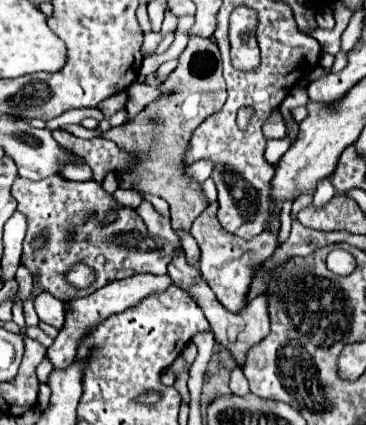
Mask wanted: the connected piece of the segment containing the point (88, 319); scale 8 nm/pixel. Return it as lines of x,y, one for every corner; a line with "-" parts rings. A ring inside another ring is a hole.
136,274
136,276
124,278
124,280
116,280
112,284
106,284
104,288
92,292
90,296
70,300
68,310
66,310
64,326
62,326
60,334
56,336
54,344
48,348
48,358
52,360
54,368
66,368
66,366
72,364
72,360
76,356
76,344
80,344
80,336
84,336
84,332
92,332
92,328
96,328
96,324
100,324
100,320
106,320
114,312
122,312
130,306
136,306
140,300
144,300
152,294
166,292
170,286
172,286
172,280
170,280
168,274
164,274
164,276

